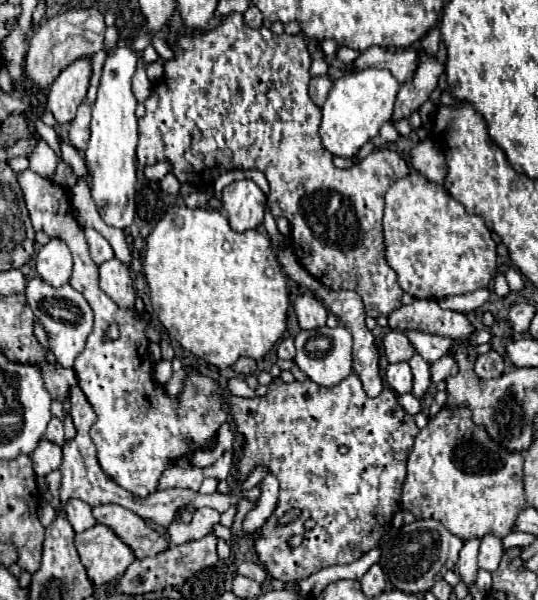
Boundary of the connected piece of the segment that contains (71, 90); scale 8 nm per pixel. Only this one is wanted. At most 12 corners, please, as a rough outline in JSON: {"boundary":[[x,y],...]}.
{"boundary":[[77,59],[51,85],[45,109],[73,121],[87,95],[91,59]]}

